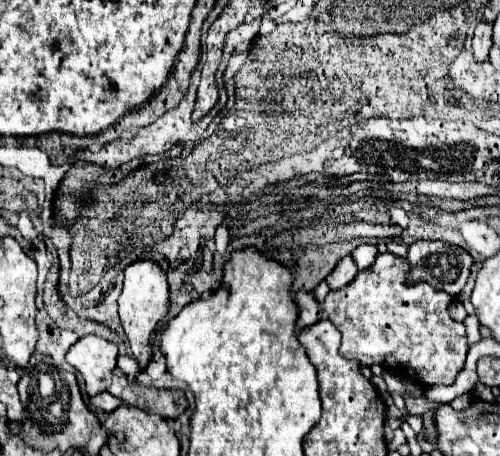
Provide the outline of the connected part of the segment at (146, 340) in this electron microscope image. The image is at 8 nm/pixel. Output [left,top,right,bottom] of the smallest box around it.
[118,261,168,371]

